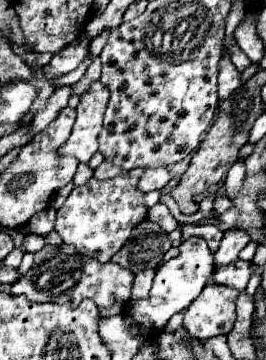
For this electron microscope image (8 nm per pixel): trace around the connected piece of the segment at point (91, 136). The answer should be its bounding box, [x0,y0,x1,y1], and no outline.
[60,82,108,162]

